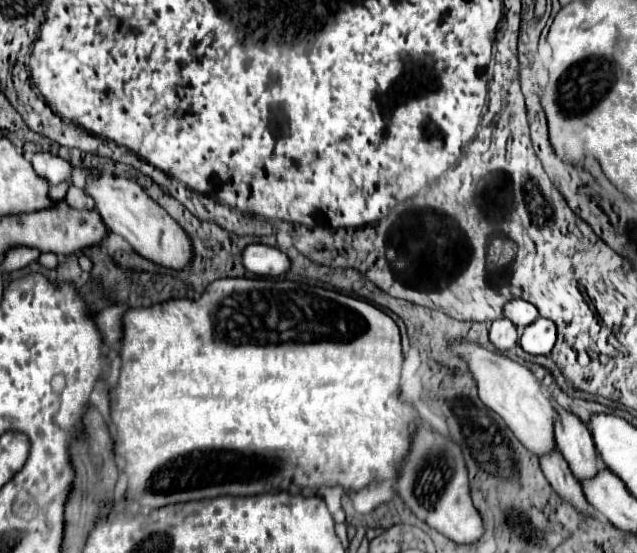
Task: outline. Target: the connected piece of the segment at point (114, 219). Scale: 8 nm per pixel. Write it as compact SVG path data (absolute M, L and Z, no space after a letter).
M114 175L92 177L86 193L94 199L96 211L102 215L106 227L112 233L122 235L142 257L174 271L182 271L192 263L194 249L190 235L186 235L186 231L182 231L182 227L178 227L178 223L174 223L174 219L158 203L154 203L154 199L150 199L136 181Z

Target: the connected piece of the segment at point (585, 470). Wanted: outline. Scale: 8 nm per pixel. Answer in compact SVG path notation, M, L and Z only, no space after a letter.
M558 411L558 421L554 427L556 445L562 457L568 461L568 467L574 475L582 479L592 479L598 473L598 453L592 441L592 435L586 431L586 425L568 411Z

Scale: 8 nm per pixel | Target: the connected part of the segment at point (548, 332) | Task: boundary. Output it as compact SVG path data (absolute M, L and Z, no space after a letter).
M538 317L520 337L520 347L530 355L548 355L556 343L556 325L550 319Z

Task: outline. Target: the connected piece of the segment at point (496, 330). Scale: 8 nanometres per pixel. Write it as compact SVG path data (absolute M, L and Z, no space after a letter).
M496 319L490 325L490 343L498 349L498 351L510 351L516 347L518 343L518 333L516 327L508 321L508 319Z

